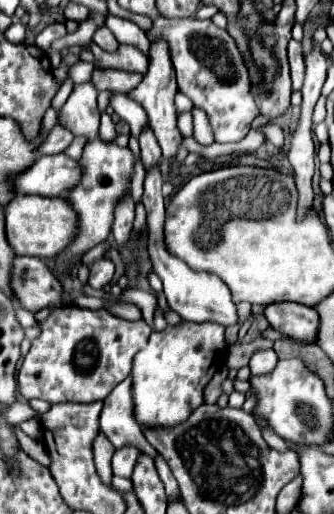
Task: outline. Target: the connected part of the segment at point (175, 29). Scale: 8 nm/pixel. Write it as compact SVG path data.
M155 16L155 24L147 32L147 36L149 40L155 36L163 36L169 42L179 90L191 98L193 106L205 110L213 128L215 142L243 140L251 130L251 122L259 116L259 108L251 94L249 70L229 32L217 28L213 20L163 20L161 16Z

